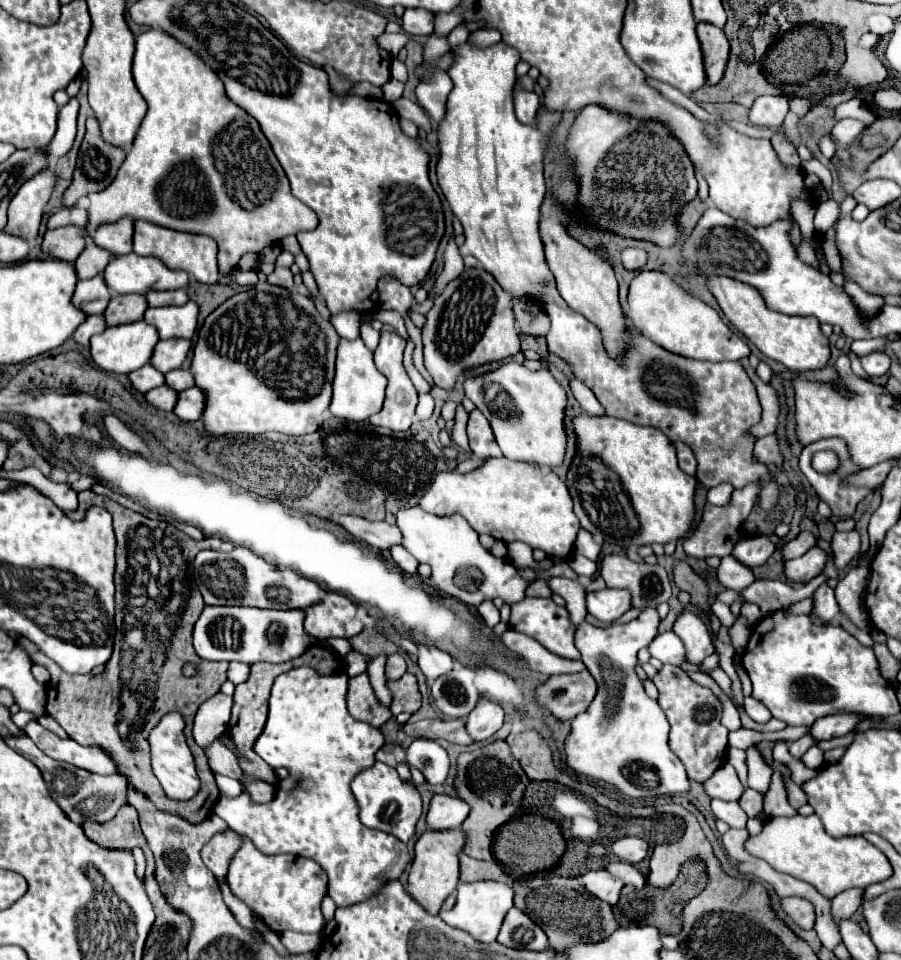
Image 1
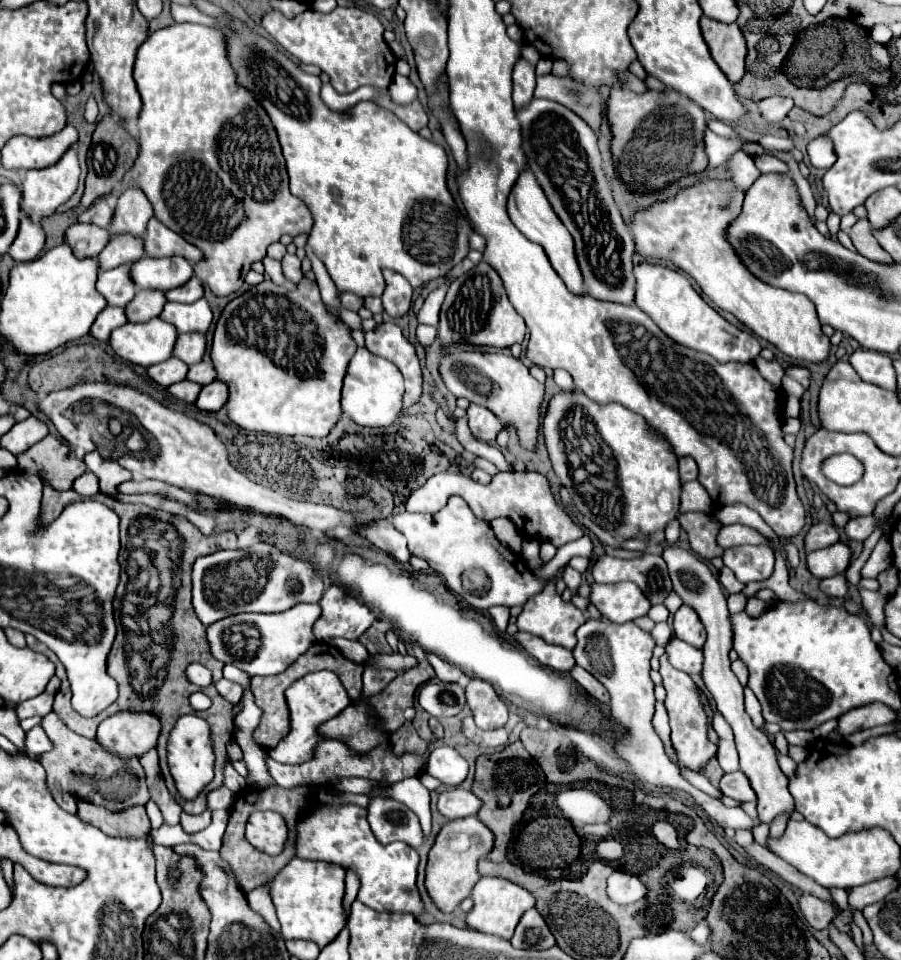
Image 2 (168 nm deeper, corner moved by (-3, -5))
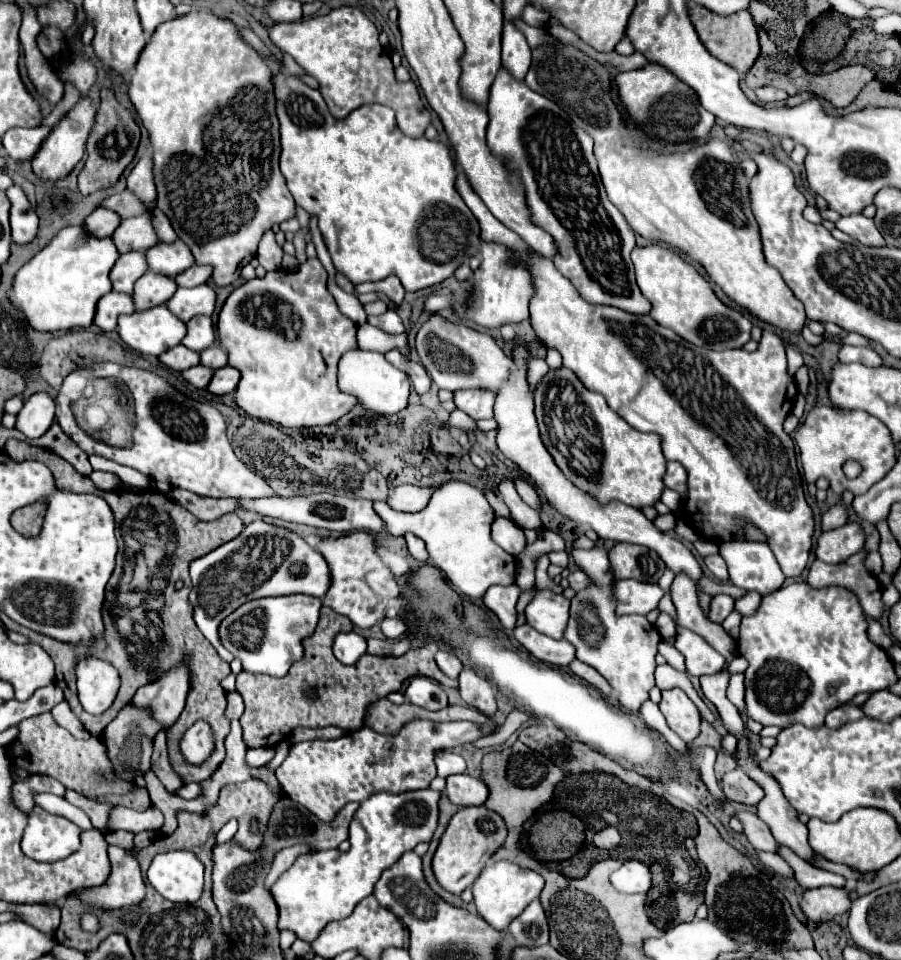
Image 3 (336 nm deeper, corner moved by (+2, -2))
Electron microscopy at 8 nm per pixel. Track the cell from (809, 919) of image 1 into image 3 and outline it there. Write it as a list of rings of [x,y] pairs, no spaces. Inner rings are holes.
[[[834,886],[806,890],[802,896],[802,902],[800,902],[802,912],[814,922],[828,922],[834,916],[848,912],[850,904],[852,904],[850,890],[834,888]]]

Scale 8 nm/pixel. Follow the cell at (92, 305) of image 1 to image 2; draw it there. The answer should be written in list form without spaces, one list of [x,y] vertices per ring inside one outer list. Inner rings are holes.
[[[129,265],[115,267],[109,271],[99,271],[95,287],[111,307],[125,307],[137,293],[129,277]]]

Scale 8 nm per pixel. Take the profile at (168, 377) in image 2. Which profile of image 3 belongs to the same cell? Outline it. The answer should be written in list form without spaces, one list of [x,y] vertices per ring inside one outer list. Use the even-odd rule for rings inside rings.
[[[178,344],[178,346],[170,348],[170,350],[166,350],[166,352],[160,356],[160,362],[166,364],[166,366],[170,366],[172,370],[182,372],[182,370],[186,370],[186,368],[190,368],[190,366],[200,364],[200,352],[188,350],[186,346]]]

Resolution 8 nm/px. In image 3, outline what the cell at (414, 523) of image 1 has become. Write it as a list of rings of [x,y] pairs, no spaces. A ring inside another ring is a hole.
[[[452,480],[442,484],[432,494],[428,506],[416,514],[392,510],[382,500],[374,502],[374,510],[390,534],[404,536],[404,532],[414,532],[422,538],[426,542],[430,562],[448,576],[460,594],[468,598],[482,598],[488,586],[514,584],[516,558],[492,542],[490,524],[494,520],[494,510],[478,488]]]

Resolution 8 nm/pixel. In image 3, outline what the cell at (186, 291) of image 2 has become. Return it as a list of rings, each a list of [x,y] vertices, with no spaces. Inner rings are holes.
[[[194,264],[188,270],[180,272],[176,276],[176,282],[178,282],[178,286],[194,288],[198,284],[206,284],[210,278],[212,278],[212,266],[198,266],[198,264]]]

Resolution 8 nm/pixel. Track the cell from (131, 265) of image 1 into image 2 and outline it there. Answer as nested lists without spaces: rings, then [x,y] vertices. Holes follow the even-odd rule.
[[[143,257],[131,263],[131,281],[137,289],[169,291],[185,285],[193,275],[193,267],[183,257],[151,259]]]

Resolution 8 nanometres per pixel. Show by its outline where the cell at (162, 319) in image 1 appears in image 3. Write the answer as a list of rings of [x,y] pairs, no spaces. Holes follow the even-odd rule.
[[[210,284],[196,288],[180,288],[168,302],[170,310],[188,322],[194,314],[212,314],[216,308],[216,290]]]

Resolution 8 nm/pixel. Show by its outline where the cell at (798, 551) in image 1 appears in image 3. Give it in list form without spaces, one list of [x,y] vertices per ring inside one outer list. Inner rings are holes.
[[[836,504],[822,516],[822,530],[828,532],[838,526],[844,526],[846,522],[848,522],[848,508],[844,504]]]

